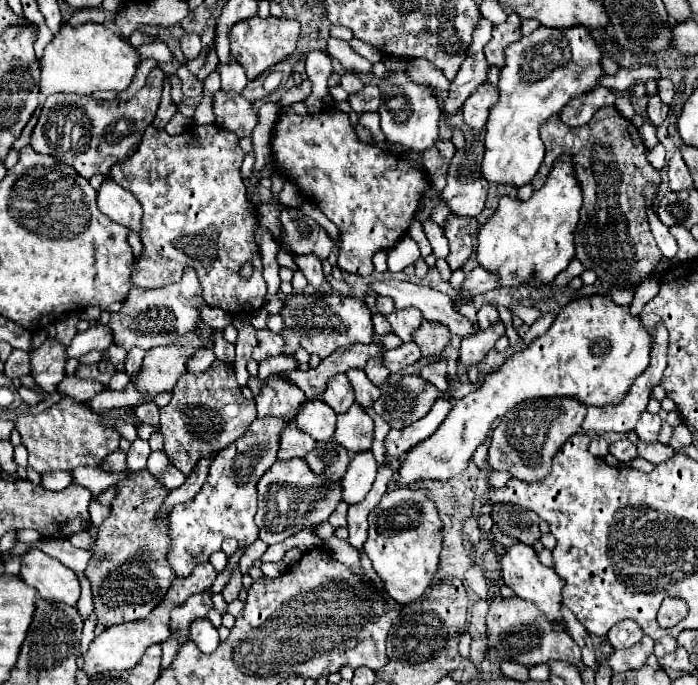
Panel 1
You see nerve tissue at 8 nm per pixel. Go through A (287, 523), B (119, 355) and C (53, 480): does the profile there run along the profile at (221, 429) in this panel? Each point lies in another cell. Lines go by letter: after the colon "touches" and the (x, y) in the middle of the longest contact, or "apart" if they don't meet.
A: apart
B: apart
C: apart

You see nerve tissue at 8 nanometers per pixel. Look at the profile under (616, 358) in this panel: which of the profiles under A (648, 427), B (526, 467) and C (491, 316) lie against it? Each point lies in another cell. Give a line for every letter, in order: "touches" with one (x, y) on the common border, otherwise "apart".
A: apart
B: touches (546, 397)
C: apart

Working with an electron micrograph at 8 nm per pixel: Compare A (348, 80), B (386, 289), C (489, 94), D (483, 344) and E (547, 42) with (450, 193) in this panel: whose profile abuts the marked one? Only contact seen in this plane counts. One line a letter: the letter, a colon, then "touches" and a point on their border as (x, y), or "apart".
A: apart
B: apart
C: touches (473, 129)
D: apart
E: touches (481, 162)

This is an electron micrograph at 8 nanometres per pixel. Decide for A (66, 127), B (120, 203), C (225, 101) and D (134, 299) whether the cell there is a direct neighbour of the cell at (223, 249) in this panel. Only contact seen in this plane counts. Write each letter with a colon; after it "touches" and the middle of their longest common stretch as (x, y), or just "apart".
A: touches (132, 153)
B: touches (134, 198)
C: touches (227, 129)
D: touches (178, 281)

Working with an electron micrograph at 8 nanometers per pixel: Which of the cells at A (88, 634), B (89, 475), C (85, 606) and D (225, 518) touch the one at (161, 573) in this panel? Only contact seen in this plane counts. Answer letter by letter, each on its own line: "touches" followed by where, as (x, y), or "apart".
A: touches (96, 616)
B: touches (122, 478)
C: touches (91, 590)
D: touches (169, 548)

